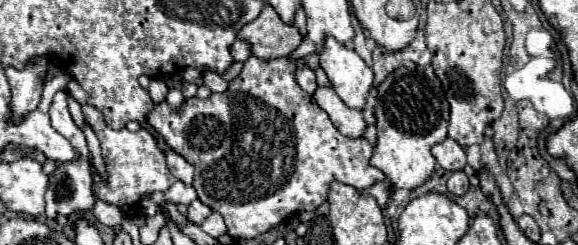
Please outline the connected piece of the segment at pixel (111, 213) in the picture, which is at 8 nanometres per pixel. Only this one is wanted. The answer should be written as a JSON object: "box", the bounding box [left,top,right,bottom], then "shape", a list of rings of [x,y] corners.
{"box":[93,196,123,228],"shape":[[[95,196],[93,214],[95,214],[95,218],[97,218],[101,224],[105,224],[105,226],[109,226],[109,228],[117,228],[117,226],[121,224],[121,220],[123,220],[123,214],[121,214],[119,208],[113,208],[111,204],[103,202],[103,200],[97,198],[97,196]]]}

